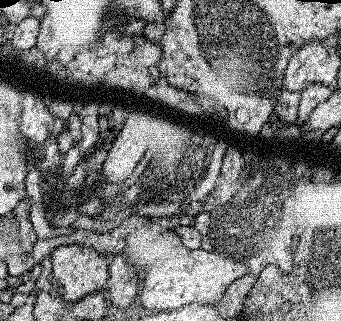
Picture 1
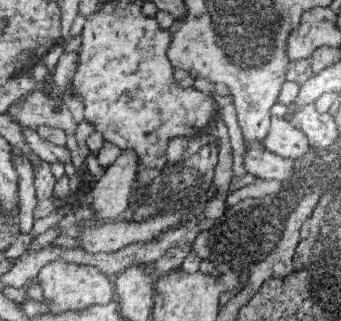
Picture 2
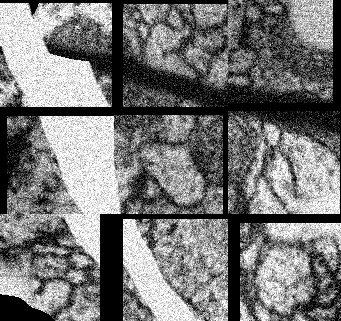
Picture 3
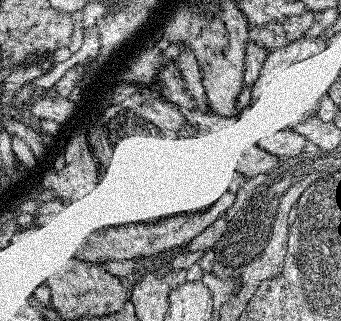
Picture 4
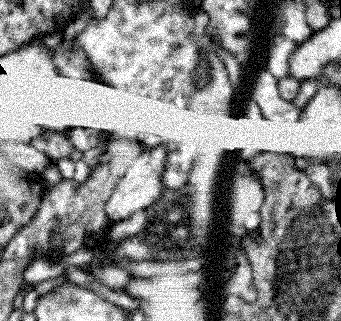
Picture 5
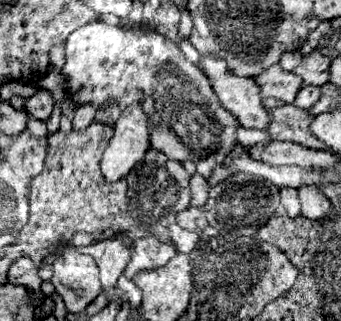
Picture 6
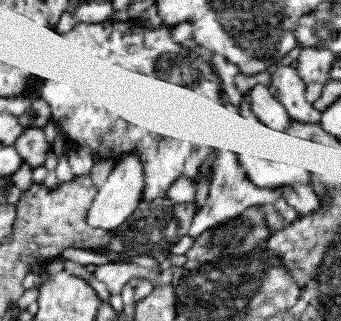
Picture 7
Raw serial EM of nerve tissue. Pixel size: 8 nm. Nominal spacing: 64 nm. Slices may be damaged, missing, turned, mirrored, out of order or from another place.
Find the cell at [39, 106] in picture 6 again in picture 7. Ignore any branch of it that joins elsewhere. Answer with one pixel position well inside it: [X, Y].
[33, 146]

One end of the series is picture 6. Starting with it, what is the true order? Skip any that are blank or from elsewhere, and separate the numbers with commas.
6, 3, 7, 5, 1, 2, 4

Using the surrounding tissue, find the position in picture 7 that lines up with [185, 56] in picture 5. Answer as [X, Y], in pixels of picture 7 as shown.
[149, 61]

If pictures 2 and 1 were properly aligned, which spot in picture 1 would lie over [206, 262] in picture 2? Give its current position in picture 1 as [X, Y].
[211, 245]

